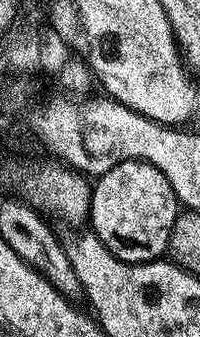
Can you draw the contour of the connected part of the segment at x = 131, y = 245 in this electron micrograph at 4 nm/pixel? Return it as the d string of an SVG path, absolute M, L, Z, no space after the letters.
M121 162L108 172L97 175L90 192L89 229L120 260L125 262L157 262L166 254L172 224L180 212L180 203L168 176L147 162Z

